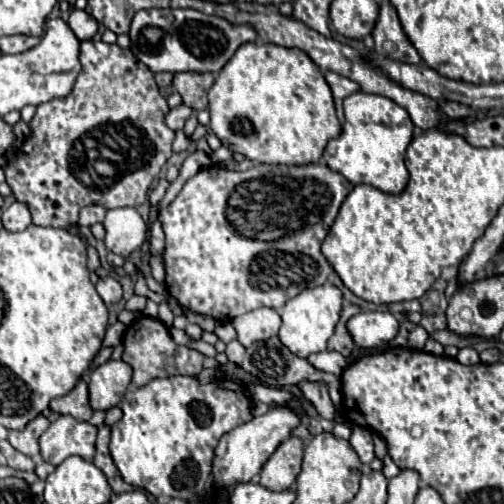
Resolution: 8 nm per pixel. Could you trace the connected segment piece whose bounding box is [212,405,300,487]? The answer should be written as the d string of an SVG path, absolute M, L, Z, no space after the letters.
M274 405L268 409L268 413L254 417L252 421L238 425L230 433L222 437L222 441L216 447L216 457L214 457L214 483L228 487L232 483L242 483L250 481L254 475L260 473L262 465L268 461L268 457L276 451L276 447L290 437L292 429L300 425L300 417L296 415L294 409L286 405Z

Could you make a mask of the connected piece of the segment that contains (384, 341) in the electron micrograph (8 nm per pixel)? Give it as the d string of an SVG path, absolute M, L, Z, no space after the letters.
M361 311L348 321L354 343L364 349L384 349L398 335L398 327L400 323L388 311Z

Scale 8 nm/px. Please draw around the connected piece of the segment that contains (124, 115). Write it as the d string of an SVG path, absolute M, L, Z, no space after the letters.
M94 39L80 43L80 63L82 71L72 93L64 99L38 105L30 121L32 135L6 165L6 183L18 201L28 203L34 225L66 229L78 221L78 211L86 205L102 205L104 209L140 207L148 199L162 165L172 155L174 131L164 123L168 103L158 91L154 73L146 69L130 49Z

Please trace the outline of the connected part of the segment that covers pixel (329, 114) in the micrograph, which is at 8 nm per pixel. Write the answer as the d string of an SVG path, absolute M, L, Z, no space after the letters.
M242 43L232 59L216 75L214 85L208 91L210 129L222 141L224 147L242 153L256 163L274 165L308 165L318 163L324 153L326 141L338 137L342 131L334 111L332 91L320 71L320 67L302 49L288 49L274 43Z

